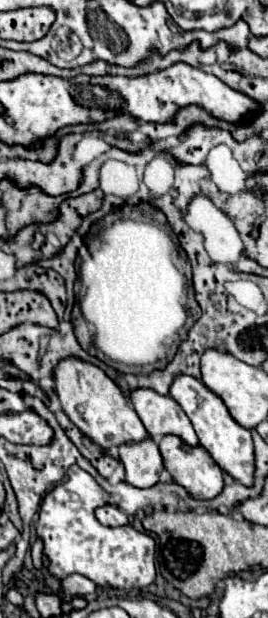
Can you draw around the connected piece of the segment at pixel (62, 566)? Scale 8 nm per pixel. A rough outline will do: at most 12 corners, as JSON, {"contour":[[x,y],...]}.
{"contour":[[80,467],[44,497],[36,531],[56,579],[142,589],[154,539],[94,517],[106,491]]}

